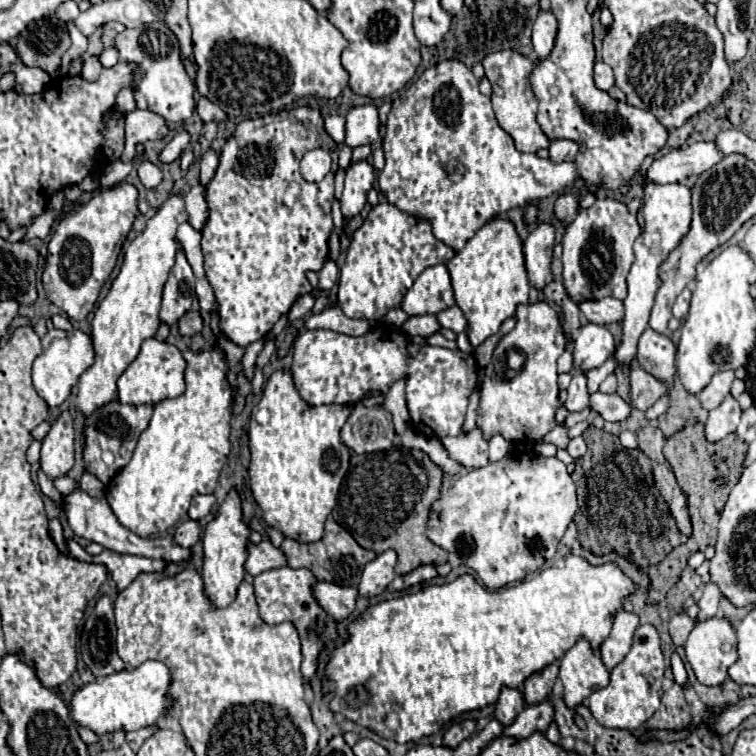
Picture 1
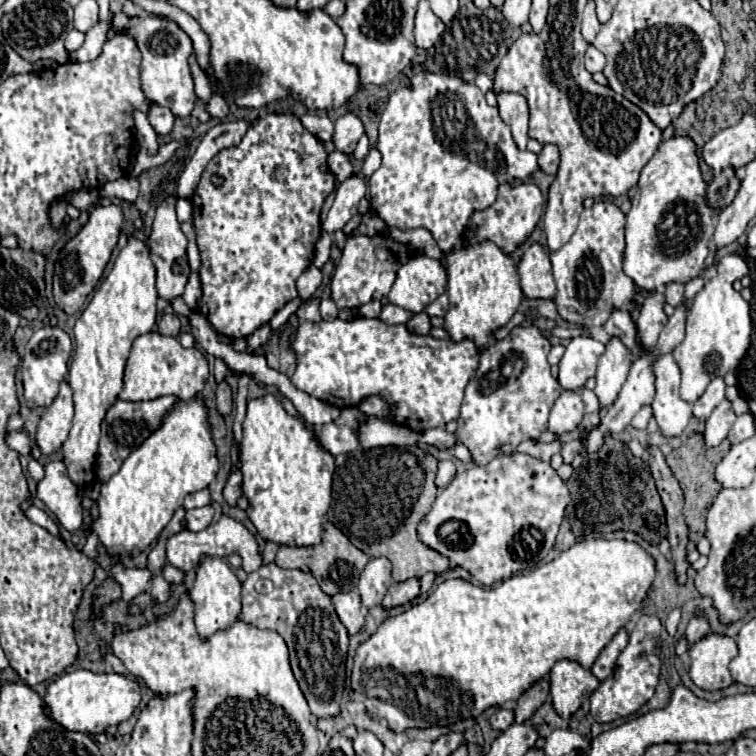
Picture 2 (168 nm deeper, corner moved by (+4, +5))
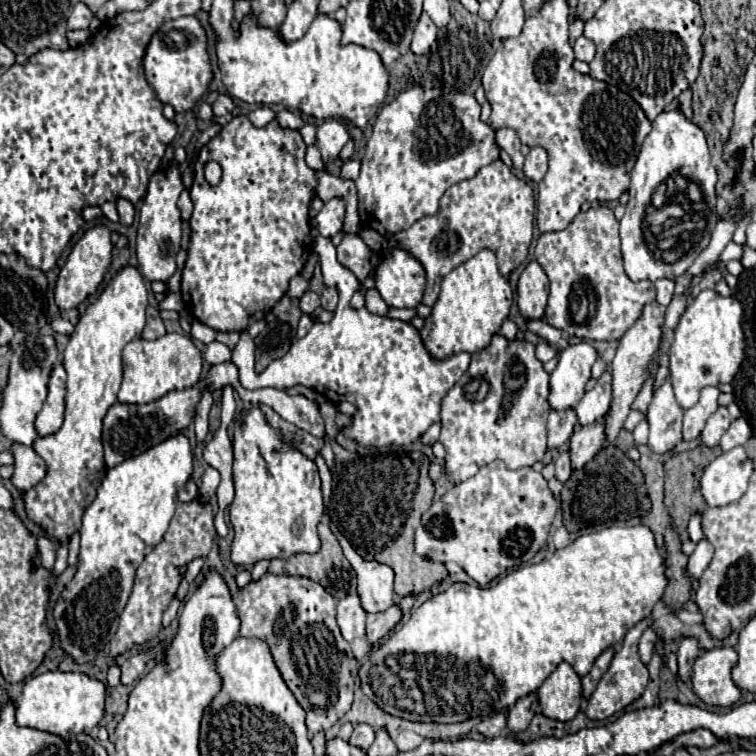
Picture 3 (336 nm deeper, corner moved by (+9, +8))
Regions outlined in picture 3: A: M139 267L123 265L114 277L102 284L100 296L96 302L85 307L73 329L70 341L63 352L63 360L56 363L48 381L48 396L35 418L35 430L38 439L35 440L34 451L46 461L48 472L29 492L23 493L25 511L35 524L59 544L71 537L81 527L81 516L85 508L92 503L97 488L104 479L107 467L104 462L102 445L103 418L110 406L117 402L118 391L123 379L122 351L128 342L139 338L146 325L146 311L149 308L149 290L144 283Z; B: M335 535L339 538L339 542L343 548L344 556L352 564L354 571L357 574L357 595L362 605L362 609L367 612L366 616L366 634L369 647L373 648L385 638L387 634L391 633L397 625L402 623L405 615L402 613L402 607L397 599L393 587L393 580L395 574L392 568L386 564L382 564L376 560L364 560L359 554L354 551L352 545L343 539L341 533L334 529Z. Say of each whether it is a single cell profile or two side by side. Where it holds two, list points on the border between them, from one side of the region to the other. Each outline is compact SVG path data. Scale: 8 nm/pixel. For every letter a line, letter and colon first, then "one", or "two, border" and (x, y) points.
A: two, border (60, 363), (63, 365), (66, 373), (63, 421), (54, 433), (39, 437)
B: two, border (397, 599), (386, 609), (367, 613)

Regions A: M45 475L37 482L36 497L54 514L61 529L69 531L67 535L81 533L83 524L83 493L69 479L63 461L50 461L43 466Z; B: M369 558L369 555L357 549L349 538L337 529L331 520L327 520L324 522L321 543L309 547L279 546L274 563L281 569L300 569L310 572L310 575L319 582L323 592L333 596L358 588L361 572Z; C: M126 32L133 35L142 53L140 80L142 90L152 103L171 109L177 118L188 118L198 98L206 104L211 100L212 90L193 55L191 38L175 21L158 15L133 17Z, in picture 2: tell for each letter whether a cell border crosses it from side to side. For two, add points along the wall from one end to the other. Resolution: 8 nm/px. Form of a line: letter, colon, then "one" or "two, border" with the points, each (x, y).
A: one
B: one
C: two, border (192, 54), (189, 57), (189, 67), (193, 79), (193, 90), (198, 97)

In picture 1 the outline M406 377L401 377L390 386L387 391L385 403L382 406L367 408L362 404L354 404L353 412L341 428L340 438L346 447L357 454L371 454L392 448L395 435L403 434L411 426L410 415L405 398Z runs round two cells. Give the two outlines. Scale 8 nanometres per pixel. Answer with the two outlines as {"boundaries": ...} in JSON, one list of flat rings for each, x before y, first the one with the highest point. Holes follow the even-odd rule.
{"boundaries":[[[401,377,387,391,384,407,393,417,396,434,400,435,411,426,405,398,406,377]],[[359,403,354,404,340,432,342,443,359,455,392,448,395,435,393,417,384,405,367,408]]]}

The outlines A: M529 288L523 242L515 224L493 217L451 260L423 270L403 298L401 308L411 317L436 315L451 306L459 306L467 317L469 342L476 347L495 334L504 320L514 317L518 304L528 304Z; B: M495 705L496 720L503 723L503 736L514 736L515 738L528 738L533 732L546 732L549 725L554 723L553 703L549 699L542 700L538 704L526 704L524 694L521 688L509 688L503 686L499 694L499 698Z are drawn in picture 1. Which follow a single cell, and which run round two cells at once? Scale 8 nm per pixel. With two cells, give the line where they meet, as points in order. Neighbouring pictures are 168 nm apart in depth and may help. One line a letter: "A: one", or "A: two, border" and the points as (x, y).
A: two, border (446, 263), (445, 266), (456, 305)
B: two, border (526, 704), (512, 722), (505, 726)

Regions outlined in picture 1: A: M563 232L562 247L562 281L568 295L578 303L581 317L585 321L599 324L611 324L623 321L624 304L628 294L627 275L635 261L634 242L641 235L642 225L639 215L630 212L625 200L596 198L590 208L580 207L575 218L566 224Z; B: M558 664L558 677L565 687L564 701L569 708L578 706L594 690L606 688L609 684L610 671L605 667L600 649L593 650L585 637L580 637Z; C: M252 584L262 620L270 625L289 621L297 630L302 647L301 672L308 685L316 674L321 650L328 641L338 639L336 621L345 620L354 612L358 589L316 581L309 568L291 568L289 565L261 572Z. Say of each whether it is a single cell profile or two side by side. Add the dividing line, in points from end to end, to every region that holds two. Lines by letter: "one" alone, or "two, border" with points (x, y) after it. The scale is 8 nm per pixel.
A: two, border (621, 300), (609, 295), (600, 298), (582, 299), (578, 303)
B: one
C: two, border (316, 581), (311, 586), (312, 596), (335, 621)

